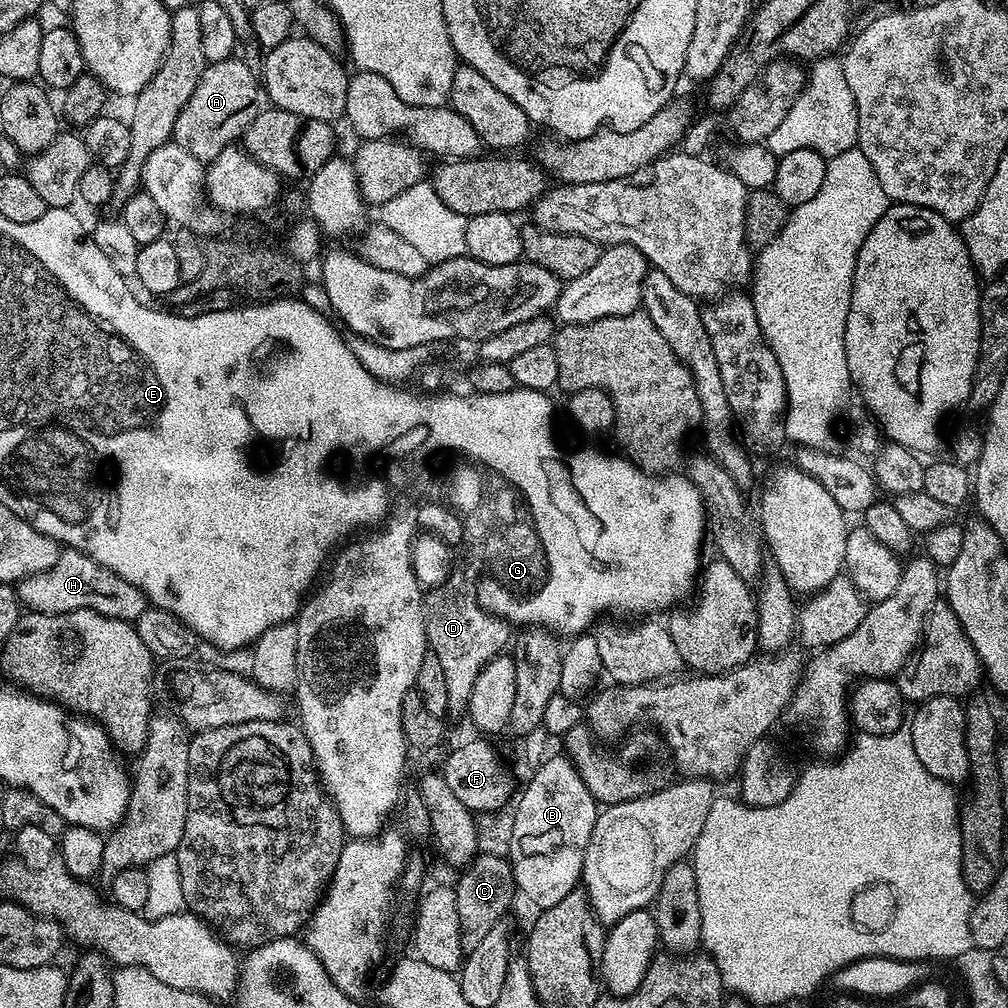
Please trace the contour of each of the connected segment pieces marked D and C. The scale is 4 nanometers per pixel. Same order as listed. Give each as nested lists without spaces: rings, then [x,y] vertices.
[[[432,590],[423,597],[422,603],[428,647],[434,654],[438,654],[438,662],[446,674],[449,709],[453,713],[463,713],[468,706],[470,690],[474,690],[474,678],[482,674],[482,666],[501,655],[507,649],[504,648],[507,644],[509,647],[510,625],[507,620],[493,615],[484,616],[483,612],[476,608],[472,596],[456,600],[445,597],[441,590]]]
[[[481,851],[468,867],[459,873],[460,881],[454,884],[458,898],[458,934],[462,934],[462,950],[472,952],[482,946],[482,941],[490,930],[494,930],[501,923],[500,920],[508,912],[512,899],[517,899],[518,889],[516,879],[512,873],[512,864],[507,855],[496,852]]]

